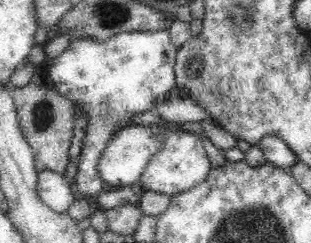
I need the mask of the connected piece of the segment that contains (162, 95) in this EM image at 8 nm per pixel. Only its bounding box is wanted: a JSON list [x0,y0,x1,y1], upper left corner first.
[41,29,177,196]

